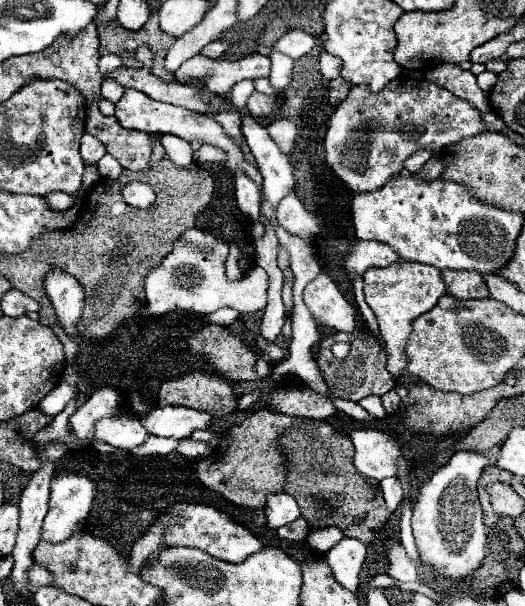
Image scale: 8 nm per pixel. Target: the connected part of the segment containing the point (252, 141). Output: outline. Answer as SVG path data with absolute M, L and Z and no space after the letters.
M251 115L243 117L243 133L247 139L247 145L251 149L251 155L255 157L255 163L263 175L263 187L265 187L265 203L261 205L261 213L265 219L275 219L275 205L293 191L295 179L291 161L281 149L275 145L275 141L269 137L267 129L259 125Z

